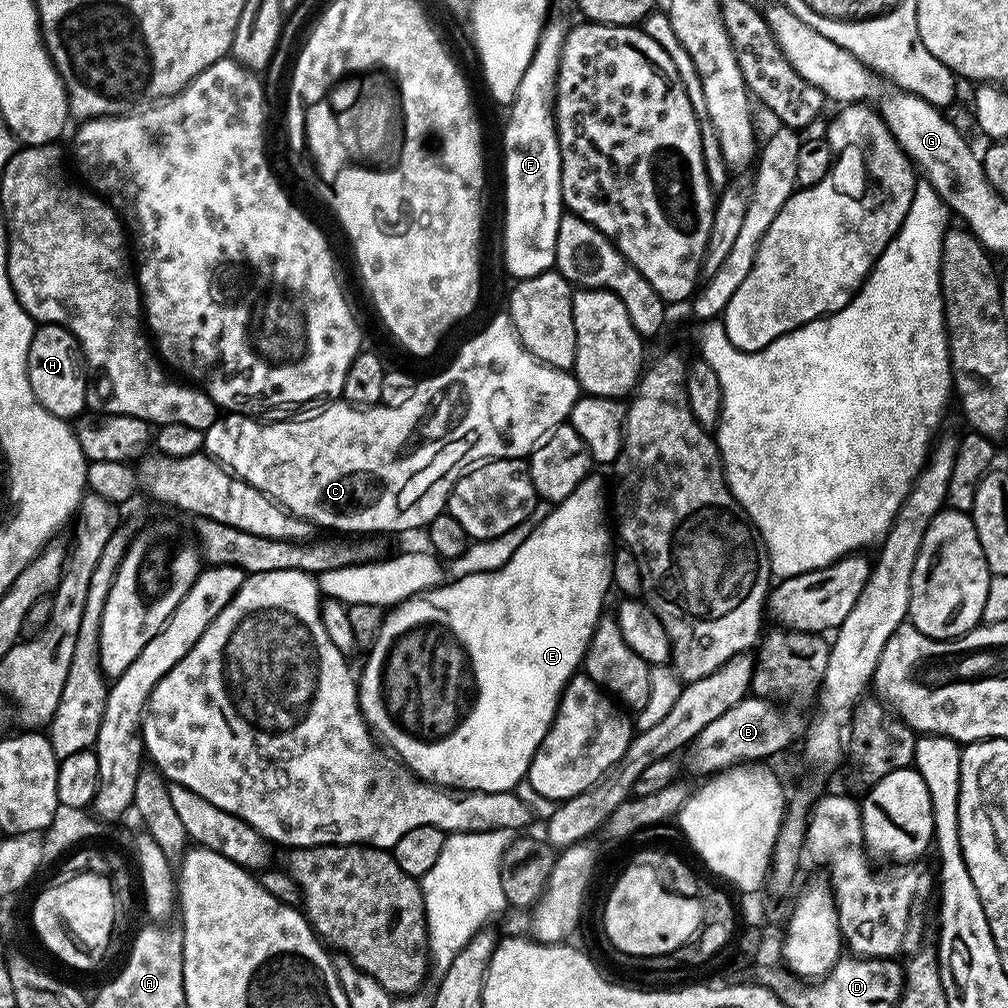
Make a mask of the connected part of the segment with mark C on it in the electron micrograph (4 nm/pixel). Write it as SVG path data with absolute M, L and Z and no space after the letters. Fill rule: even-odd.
M500 314L496 316L484 329L481 330L477 336L472 336L464 345L460 348L460 353L452 360L452 365L449 366L445 372L440 372L437 376L432 376L429 380L421 379L417 383L416 389L414 390L414 395L408 399L407 402L402 402L402 406L386 406L385 404L379 403L370 408L358 408L354 404L347 402L333 402L331 404L325 404L323 408L319 409L315 414L309 415L307 418L285 418L283 420L273 420L271 422L261 422L259 419L253 418L251 416L237 416L235 414L220 414L217 415L217 418L209 428L204 431L204 446L203 451L207 455L211 456L212 459L217 460L219 464L224 465L227 471L231 472L232 475L238 477L239 480L244 480L250 486L254 486L258 491L264 492L268 495L269 498L276 501L276 503L282 505L287 512L292 512L296 516L301 516L304 520L309 520L317 529L320 528L333 528L333 533L344 534L340 532L408 532L411 528L420 528L423 529L427 524L430 523L433 518L440 515L441 512L445 511L448 495L451 494L453 486L457 484L460 480L460 477L468 471L469 468L483 462L486 460L519 460L521 458L527 457L531 453L532 449L544 439L548 433L552 432L560 424L567 421L568 416L572 412L572 407L574 402L578 402L581 398L580 383L576 380L575 375L571 371L565 370L563 368L551 368L548 364L543 364L540 360L535 360L534 357L526 351L522 346L522 342L516 337L516 331L512 328L512 320L508 317L507 314Z

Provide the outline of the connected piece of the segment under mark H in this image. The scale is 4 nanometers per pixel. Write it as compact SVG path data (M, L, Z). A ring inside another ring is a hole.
M40 324L28 350L28 377L34 398L59 420L75 421L84 403L90 400L90 380L84 377L86 361L84 351L70 330L60 324Z

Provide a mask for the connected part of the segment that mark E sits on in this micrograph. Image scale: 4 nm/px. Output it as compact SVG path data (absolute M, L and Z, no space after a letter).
M589 474L582 482L578 482L578 486L574 490L574 494L570 494L570 498L561 500L559 504L553 507L552 513L548 515L542 523L538 524L535 530L528 535L526 542L522 542L522 546L518 546L518 550L514 550L514 554L510 558L510 562L506 562L506 566L502 566L493 572L486 574L470 574L461 580L449 579L438 588L431 588L428 592L423 592L417 596L411 596L409 600L403 600L401 604L395 605L385 615L384 620L379 626L378 635L375 637L376 645L372 648L372 653L368 656L368 661L364 664L364 669L358 672L358 691L360 694L360 709L364 715L364 721L373 736L385 749L391 750L396 759L400 763L405 764L414 775L419 776L421 780L437 785L445 790L459 790L460 792L483 792L485 790L512 790L516 785L521 783L528 775L528 767L534 758L534 754L538 750L538 746L542 746L542 738L546 738L546 734L550 730L550 726L556 717L556 711L560 705L560 696L564 692L564 688L570 682L570 678L577 675L581 671L584 655L590 646L590 638L594 634L596 624L600 620L602 613L605 611L604 599L608 596L608 588L613 587L612 583L612 554L614 551L614 543L612 544L612 536L608 533L608 524L604 521L604 480L597 474Z

